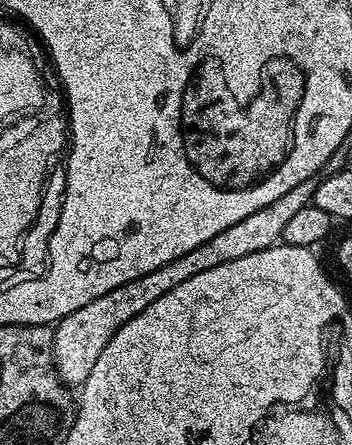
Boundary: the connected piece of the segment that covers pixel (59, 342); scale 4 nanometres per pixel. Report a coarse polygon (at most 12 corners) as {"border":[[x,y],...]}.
{"border":[[314,178],[185,257],[54,324],[55,371],[82,388],[113,333],[181,281],[261,253],[315,197]]}

